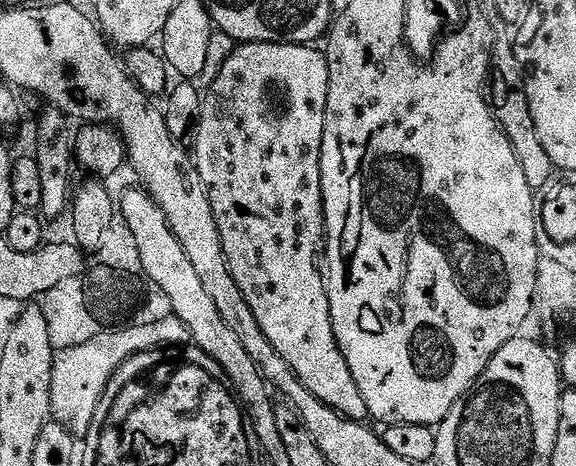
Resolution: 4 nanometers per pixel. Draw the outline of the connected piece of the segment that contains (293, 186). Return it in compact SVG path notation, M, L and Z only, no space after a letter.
M243 43L235 46L233 53L224 61L209 90L202 100L202 115L199 117L196 134L193 136L192 158L198 168L200 177L206 182L210 193L212 213L216 217L216 225L220 229L220 237L224 245L224 257L228 261L228 269L240 285L240 293L244 293L244 301L252 309L256 317L256 325L268 337L272 349L284 357L284 361L296 373L296 377L320 400L325 407L330 407L343 419L362 421L367 418L364 397L360 394L360 385L352 377L352 369L348 369L348 361L338 348L336 333L330 316L330 302L326 292L326 280L320 264L324 259L326 246L326 214L322 208L322 138L326 124L326 106L328 105L328 65L326 56L317 46L301 43Z

